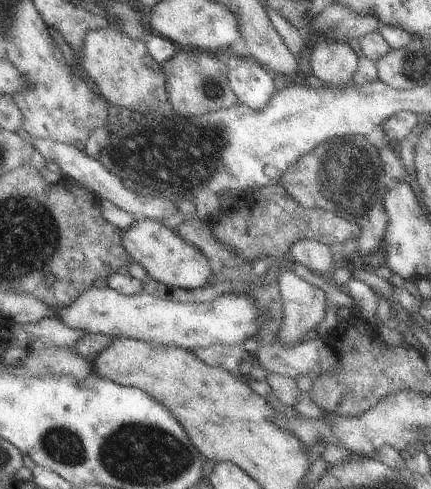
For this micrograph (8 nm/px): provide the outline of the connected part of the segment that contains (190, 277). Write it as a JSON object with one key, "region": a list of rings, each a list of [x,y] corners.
{"region":[[[135,220],[124,232],[123,246],[142,265],[149,279],[154,278],[170,287],[194,289],[206,286],[206,279],[213,274],[207,257],[160,220]]]}

